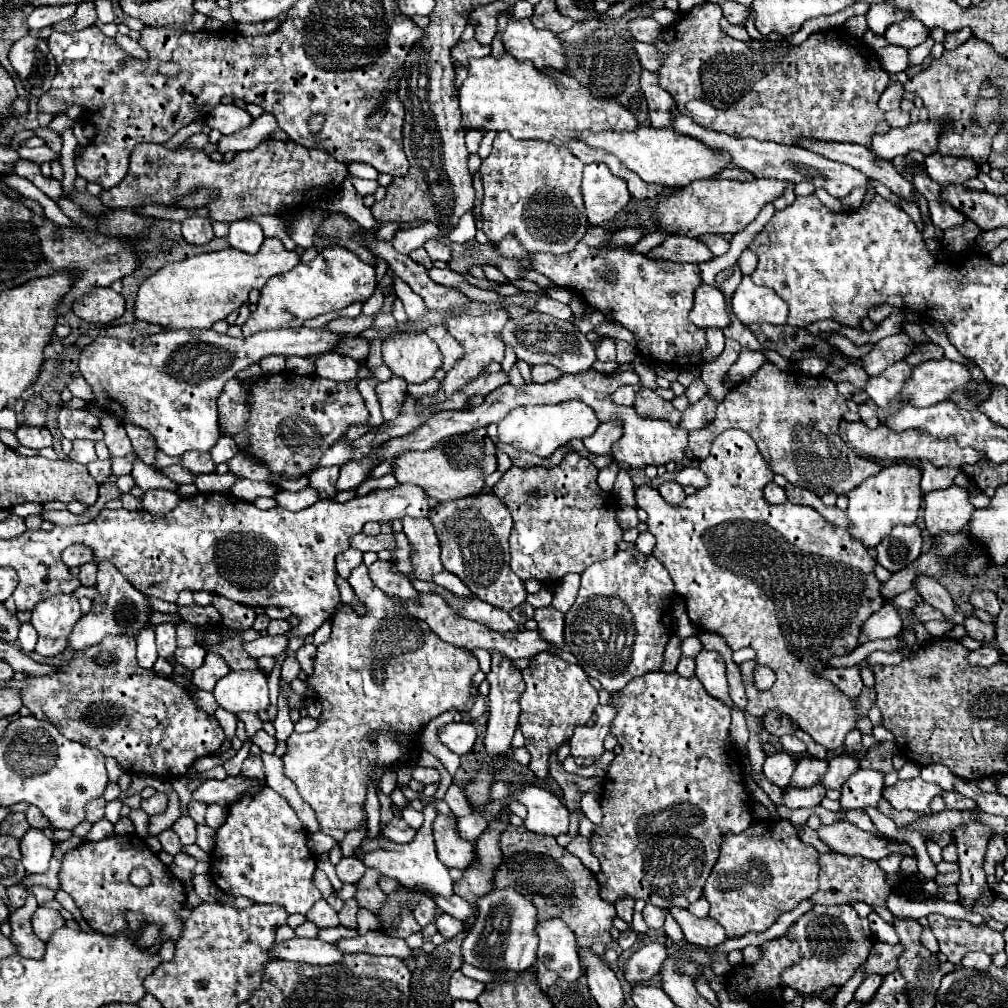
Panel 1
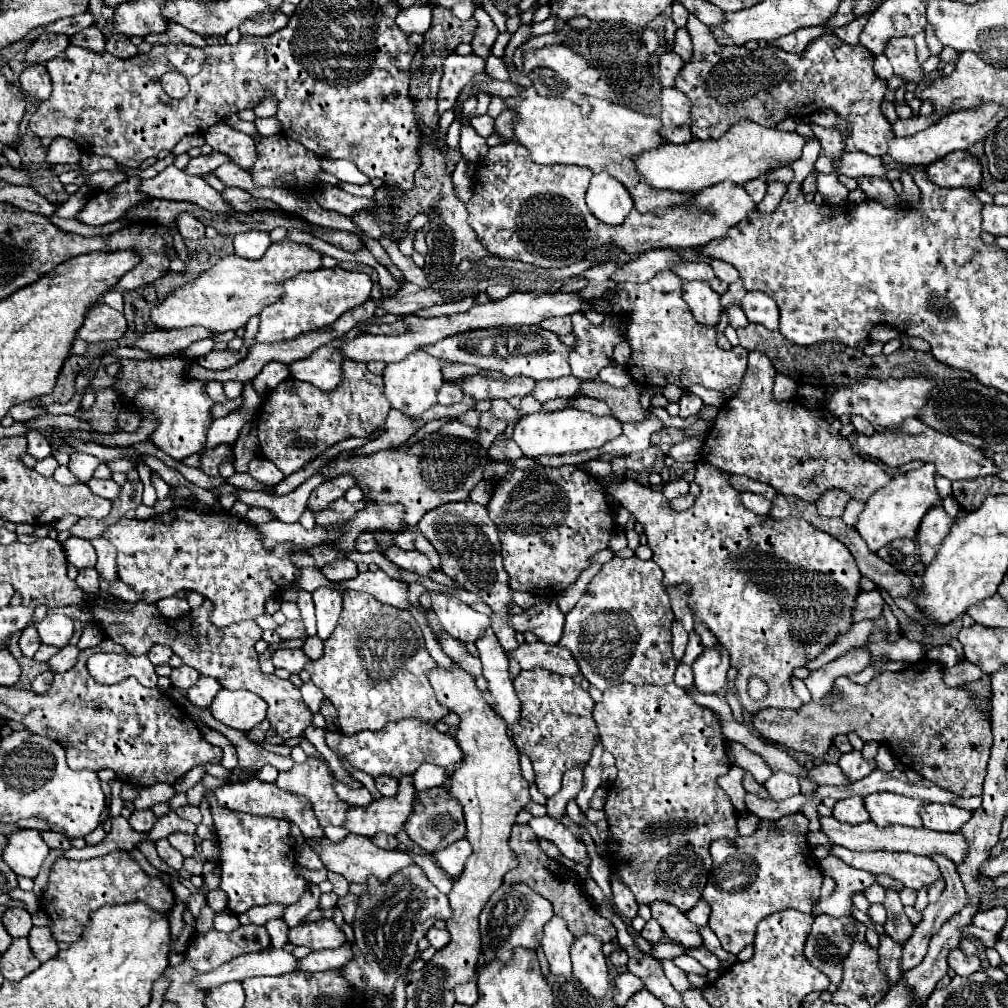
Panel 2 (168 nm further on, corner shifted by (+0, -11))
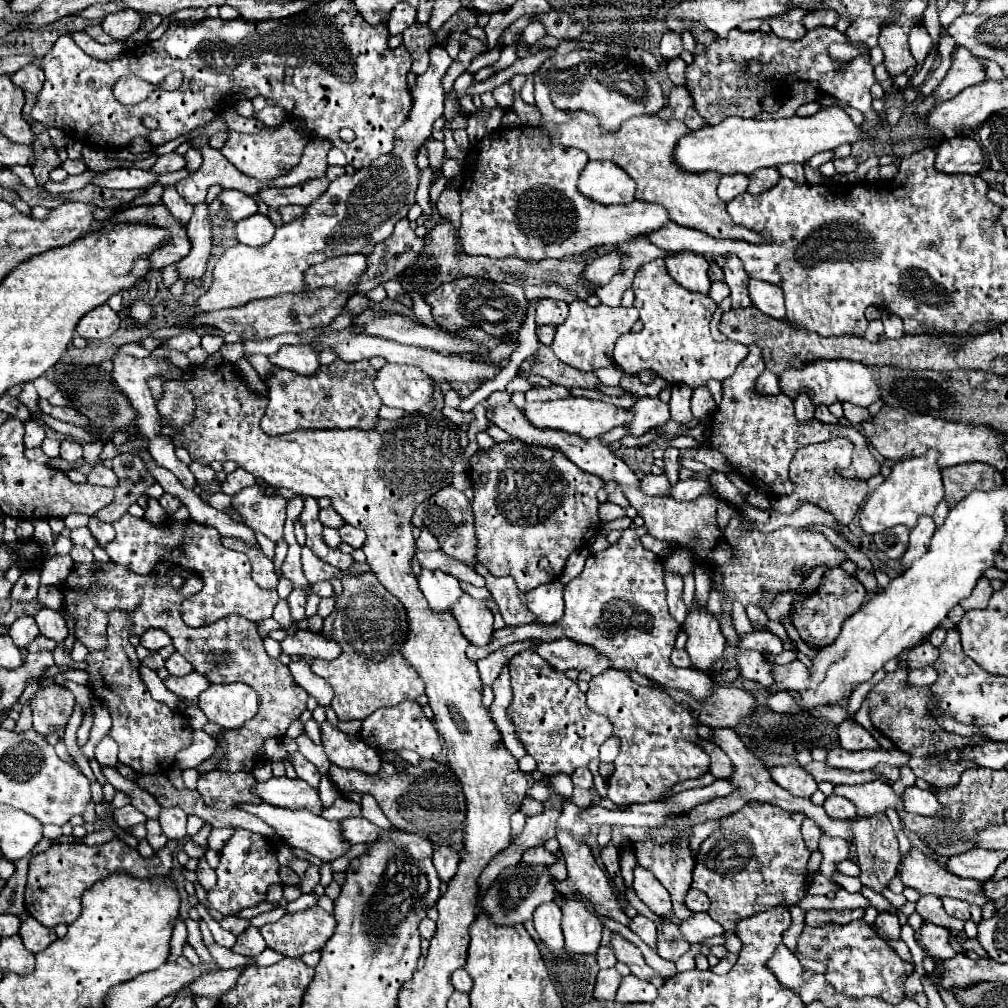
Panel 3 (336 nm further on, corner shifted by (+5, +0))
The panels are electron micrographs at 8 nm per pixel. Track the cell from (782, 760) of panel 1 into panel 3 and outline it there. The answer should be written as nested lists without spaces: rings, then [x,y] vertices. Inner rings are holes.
[[[794,764],[774,766],[770,768],[770,776],[794,796],[812,796],[818,788],[816,780],[808,772],[804,772],[800,766],[794,766]]]

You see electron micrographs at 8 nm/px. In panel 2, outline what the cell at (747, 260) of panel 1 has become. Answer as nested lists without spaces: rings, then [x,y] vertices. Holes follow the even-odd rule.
[[[739,279],[737,283],[729,285],[725,295],[721,295],[721,311],[727,311],[733,305],[741,305],[743,295],[745,295],[745,287],[743,287],[743,281]]]

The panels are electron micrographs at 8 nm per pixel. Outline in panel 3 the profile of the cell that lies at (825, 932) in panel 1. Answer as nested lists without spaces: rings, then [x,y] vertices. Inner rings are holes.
[[[810,910],[806,914],[806,924],[820,928],[826,924],[846,924],[860,920],[864,916],[864,910]]]

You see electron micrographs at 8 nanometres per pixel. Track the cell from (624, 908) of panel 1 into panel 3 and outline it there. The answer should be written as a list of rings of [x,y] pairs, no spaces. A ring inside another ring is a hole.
[[[608,844],[606,848],[602,848],[600,858],[602,858],[602,862],[604,862],[604,866],[606,866],[606,870],[608,870],[608,874],[610,874],[612,882],[614,882],[614,886],[624,894],[624,892],[626,892],[626,886],[624,886],[624,880],[622,880],[622,876],[620,876],[618,848],[616,848],[614,844]]]

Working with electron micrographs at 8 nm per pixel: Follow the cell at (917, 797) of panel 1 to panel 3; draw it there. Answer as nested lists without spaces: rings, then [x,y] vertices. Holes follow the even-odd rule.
[[[874,780],[874,782],[866,782],[866,784],[854,784],[854,786],[836,786],[834,794],[852,800],[856,804],[858,816],[876,816],[878,812],[886,812],[886,808],[902,810],[902,796],[896,794],[892,790],[892,784],[886,780]]]

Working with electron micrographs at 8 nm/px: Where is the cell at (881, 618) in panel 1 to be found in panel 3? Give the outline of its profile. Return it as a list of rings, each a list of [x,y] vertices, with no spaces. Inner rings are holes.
[[[794,660],[792,664],[786,664],[786,666],[774,666],[772,672],[774,672],[774,678],[778,682],[778,686],[772,688],[774,692],[786,690],[786,688],[792,688],[796,692],[806,690],[808,668],[800,660]]]

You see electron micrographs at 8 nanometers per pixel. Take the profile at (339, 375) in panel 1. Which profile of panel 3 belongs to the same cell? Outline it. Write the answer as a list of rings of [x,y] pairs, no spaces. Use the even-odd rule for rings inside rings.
[[[298,344],[298,346],[282,346],[276,354],[270,356],[270,362],[278,368],[286,368],[304,376],[314,376],[320,368],[318,348],[312,344]]]

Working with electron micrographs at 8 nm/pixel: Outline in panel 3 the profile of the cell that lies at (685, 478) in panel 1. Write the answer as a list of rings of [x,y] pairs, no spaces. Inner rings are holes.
[[[662,472],[662,474],[646,474],[644,478],[642,478],[642,490],[646,492],[646,494],[650,494],[650,496],[664,496],[668,490],[670,490],[670,480],[668,480],[668,476],[666,476],[666,472]]]

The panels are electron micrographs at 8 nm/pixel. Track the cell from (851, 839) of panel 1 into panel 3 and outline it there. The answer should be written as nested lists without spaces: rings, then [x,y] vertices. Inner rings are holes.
[[[910,848],[902,856],[898,878],[904,886],[910,886],[920,894],[936,894],[940,898],[952,896],[978,906],[984,906],[988,902],[988,898],[982,894],[980,882],[946,872],[946,868],[942,868],[936,860],[932,860],[918,848]]]

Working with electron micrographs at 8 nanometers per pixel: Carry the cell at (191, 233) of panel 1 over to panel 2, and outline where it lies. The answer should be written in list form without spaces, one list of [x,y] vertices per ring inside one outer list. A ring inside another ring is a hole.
[[[181,213],[177,217],[177,229],[183,235],[183,239],[189,239],[189,241],[197,241],[205,237],[205,225],[197,221],[191,213]]]

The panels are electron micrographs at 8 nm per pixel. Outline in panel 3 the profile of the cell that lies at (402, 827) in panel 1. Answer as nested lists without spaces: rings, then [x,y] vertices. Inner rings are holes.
[[[346,818],[340,824],[342,824],[342,832],[350,844],[374,842],[380,836],[380,828],[372,822],[368,822],[366,818]]]

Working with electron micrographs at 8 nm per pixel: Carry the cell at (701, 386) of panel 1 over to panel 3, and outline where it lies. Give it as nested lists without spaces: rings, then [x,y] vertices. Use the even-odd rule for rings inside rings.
[[[674,384],[672,386],[672,400],[670,400],[670,412],[672,420],[676,422],[690,422],[692,412],[690,412],[690,398],[692,398],[692,388],[686,388],[686,384]]]

